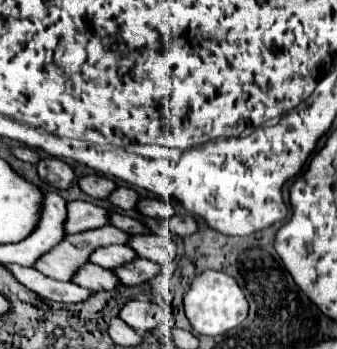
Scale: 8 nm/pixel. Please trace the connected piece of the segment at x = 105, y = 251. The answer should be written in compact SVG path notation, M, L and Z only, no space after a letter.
M102 246L90 256L90 262L112 270L112 268L120 268L136 258L138 258L136 252L132 252L132 248L128 248L128 246Z

